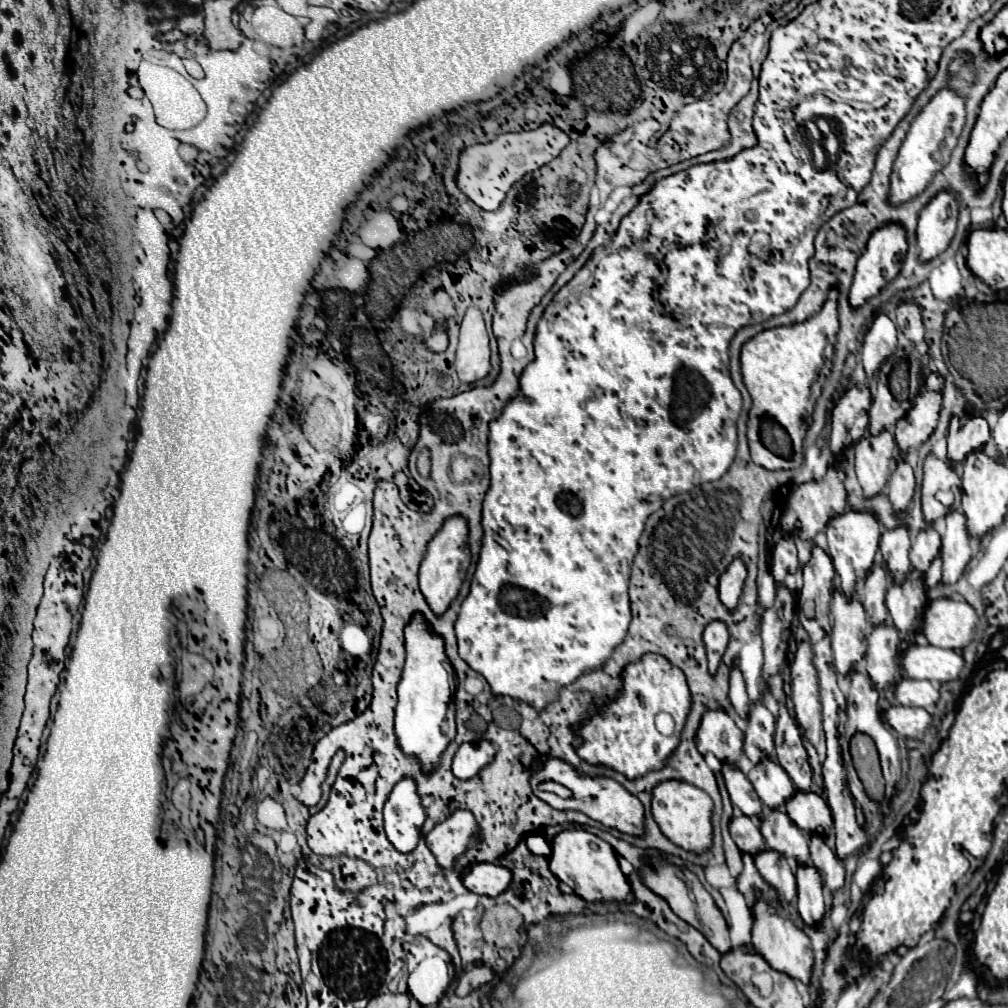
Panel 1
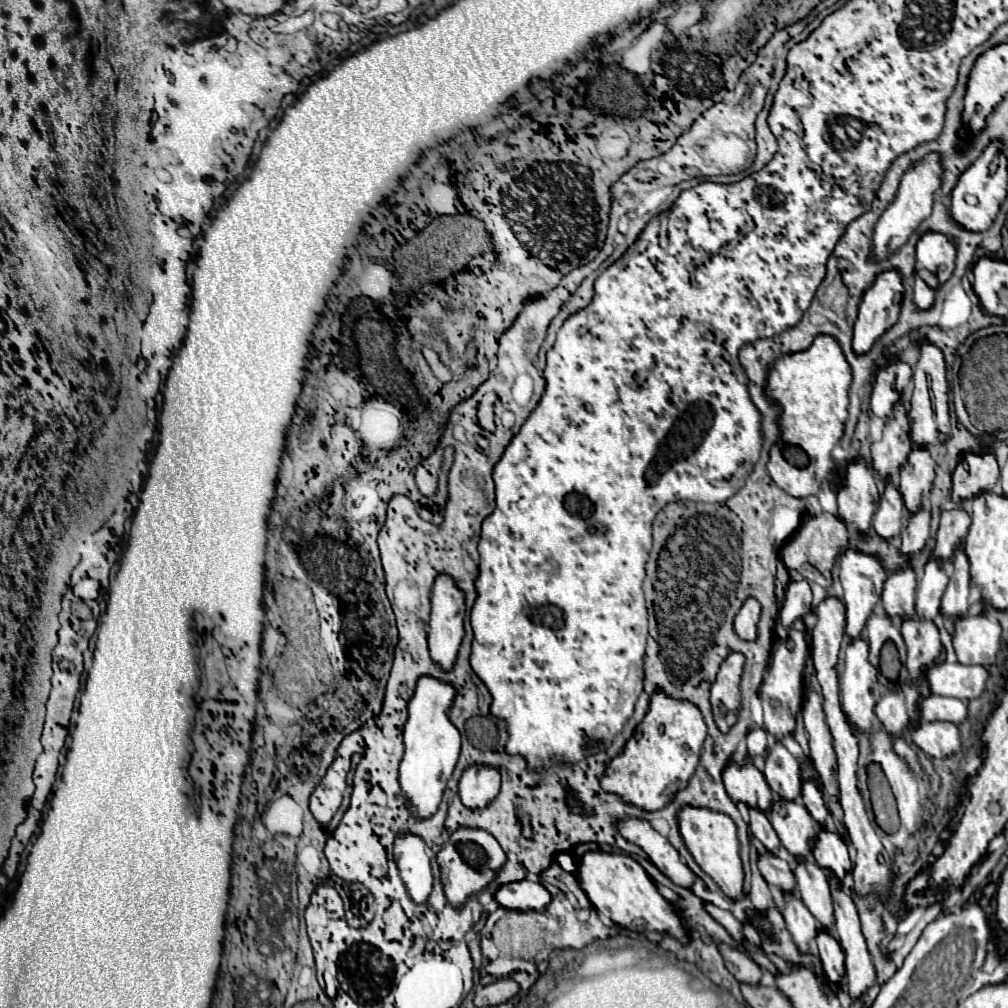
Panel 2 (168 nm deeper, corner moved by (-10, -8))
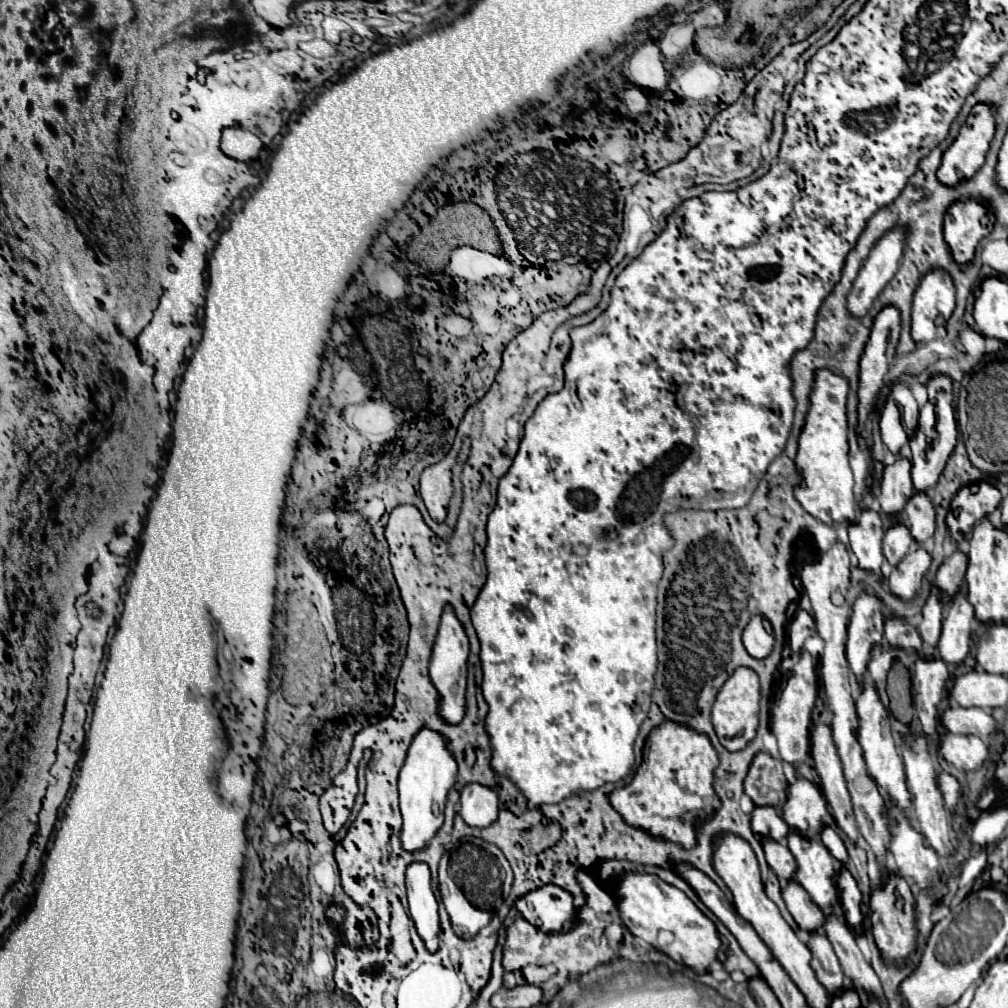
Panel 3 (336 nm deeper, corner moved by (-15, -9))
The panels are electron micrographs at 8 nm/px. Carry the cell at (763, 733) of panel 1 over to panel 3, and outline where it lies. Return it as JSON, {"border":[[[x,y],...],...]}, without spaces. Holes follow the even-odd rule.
{"border":[[[797,775],[795,783],[791,783],[791,799],[783,803],[783,819],[803,837],[817,841],[821,841],[819,833],[827,825],[833,825],[827,801],[823,799],[821,791],[801,775]]]}

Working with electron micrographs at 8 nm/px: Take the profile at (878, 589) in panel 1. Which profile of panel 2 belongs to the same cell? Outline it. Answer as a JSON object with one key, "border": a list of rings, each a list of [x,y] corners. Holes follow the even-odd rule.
{"border":[[[872,614],[868,618],[866,624],[866,640],[870,642],[870,662],[874,666],[878,666],[878,658],[880,658],[880,650],[882,646],[892,640],[896,644],[896,648],[904,648],[904,640],[902,634],[898,630],[898,624],[888,616],[888,614]]]}

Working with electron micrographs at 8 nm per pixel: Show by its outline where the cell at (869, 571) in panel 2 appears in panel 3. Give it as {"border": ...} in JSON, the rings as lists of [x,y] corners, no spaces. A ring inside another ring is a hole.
{"border":[[[863,591],[855,599],[853,617],[847,631],[847,661],[859,685],[863,685],[871,651],[879,643],[883,643],[881,601],[875,595]]]}

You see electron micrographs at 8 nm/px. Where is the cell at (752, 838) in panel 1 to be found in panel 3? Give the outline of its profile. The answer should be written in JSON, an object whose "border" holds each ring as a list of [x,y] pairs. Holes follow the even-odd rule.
{"border":[[[797,881],[787,883],[781,893],[789,907],[789,913],[793,915],[793,919],[803,931],[809,931],[809,933],[823,931],[823,925],[825,925],[823,911],[819,911],[819,907],[811,903],[811,897],[807,895],[807,891],[803,891],[803,887],[799,887]]]}

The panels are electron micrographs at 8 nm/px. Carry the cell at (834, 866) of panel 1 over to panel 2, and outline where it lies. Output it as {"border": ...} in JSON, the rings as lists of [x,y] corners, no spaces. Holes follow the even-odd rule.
{"border":[[[828,872],[828,882],[830,882],[830,892],[832,892],[832,906],[834,906],[834,934],[842,942],[842,950],[846,954],[846,976],[848,976],[848,994],[850,998],[858,998],[866,988],[874,984],[876,970],[872,966],[872,958],[868,954],[864,936],[860,932],[860,918],[858,918],[858,908],[852,902],[852,898],[844,892],[840,880]]]}

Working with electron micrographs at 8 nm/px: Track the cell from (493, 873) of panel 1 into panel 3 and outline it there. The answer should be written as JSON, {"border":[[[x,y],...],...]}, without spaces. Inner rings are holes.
{"border":[[[547,885],[539,891],[523,895],[523,899],[517,899],[515,907],[531,925],[543,933],[559,933],[561,929],[577,923],[573,895],[555,885]]]}

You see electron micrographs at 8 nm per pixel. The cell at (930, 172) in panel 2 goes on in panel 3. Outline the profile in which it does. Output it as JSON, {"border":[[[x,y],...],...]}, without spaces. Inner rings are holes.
{"border":[[[895,227],[887,231],[887,235],[883,235],[883,239],[879,239],[879,243],[873,247],[847,297],[847,311],[851,317],[865,317],[873,307],[877,295],[893,279],[903,255],[905,235],[907,233],[903,227]]]}

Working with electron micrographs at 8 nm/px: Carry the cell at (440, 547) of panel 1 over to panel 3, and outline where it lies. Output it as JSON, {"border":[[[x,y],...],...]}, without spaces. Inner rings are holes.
{"border":[[[451,605],[445,607],[439,633],[433,645],[433,657],[429,663],[429,679],[439,693],[439,715],[443,721],[451,725],[459,725],[465,717],[465,685],[467,685],[467,657],[469,657],[469,641],[463,631],[463,625],[455,617]]]}

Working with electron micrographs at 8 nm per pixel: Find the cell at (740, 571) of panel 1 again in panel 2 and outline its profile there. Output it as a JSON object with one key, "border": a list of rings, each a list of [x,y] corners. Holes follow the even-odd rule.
{"border":[[[748,598],[740,612],[734,618],[734,630],[742,640],[754,640],[756,638],[756,622],[760,616],[760,604],[756,598]]]}

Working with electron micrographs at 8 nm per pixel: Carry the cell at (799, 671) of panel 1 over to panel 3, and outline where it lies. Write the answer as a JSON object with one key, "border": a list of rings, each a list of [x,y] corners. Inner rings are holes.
{"border":[[[815,727],[813,735],[811,735],[811,757],[815,763],[815,771],[821,779],[821,789],[823,789],[825,801],[835,817],[835,823],[857,845],[859,829],[857,829],[851,797],[847,791],[841,761],[837,755],[835,743],[831,739],[829,727]]]}

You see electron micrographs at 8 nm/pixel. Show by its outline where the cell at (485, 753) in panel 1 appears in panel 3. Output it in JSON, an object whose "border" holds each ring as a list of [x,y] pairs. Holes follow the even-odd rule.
{"border":[[[469,783],[461,791],[459,815],[469,827],[489,827],[497,819],[497,793],[491,787]]]}

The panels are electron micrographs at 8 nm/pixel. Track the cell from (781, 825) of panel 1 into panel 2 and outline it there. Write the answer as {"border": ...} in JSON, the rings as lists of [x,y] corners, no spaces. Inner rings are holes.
{"border":[[[794,858],[792,864],[798,896],[806,902],[808,910],[818,918],[818,922],[832,930],[834,914],[830,910],[830,886],[826,882],[826,870],[814,860],[804,858]]]}

